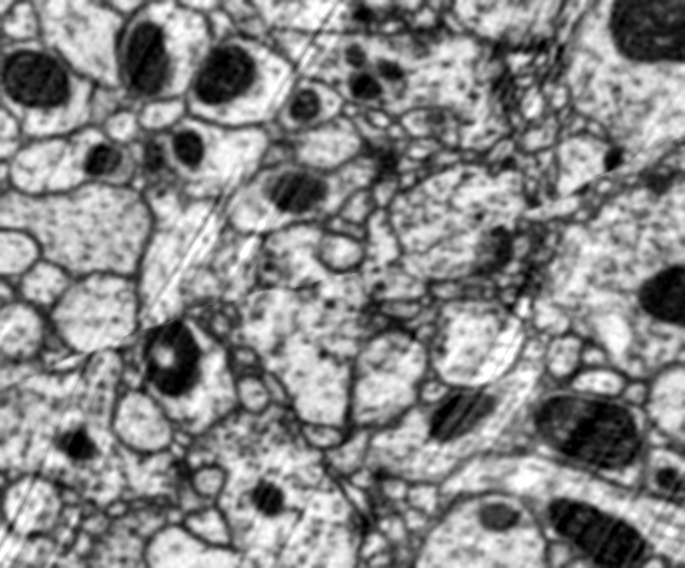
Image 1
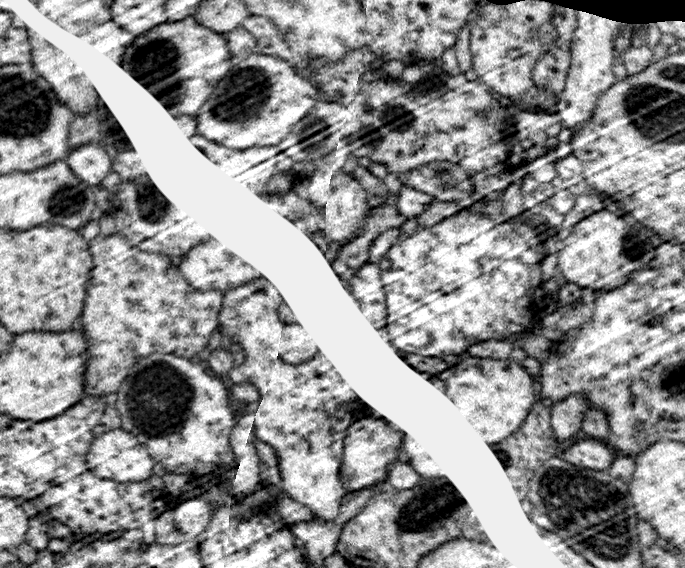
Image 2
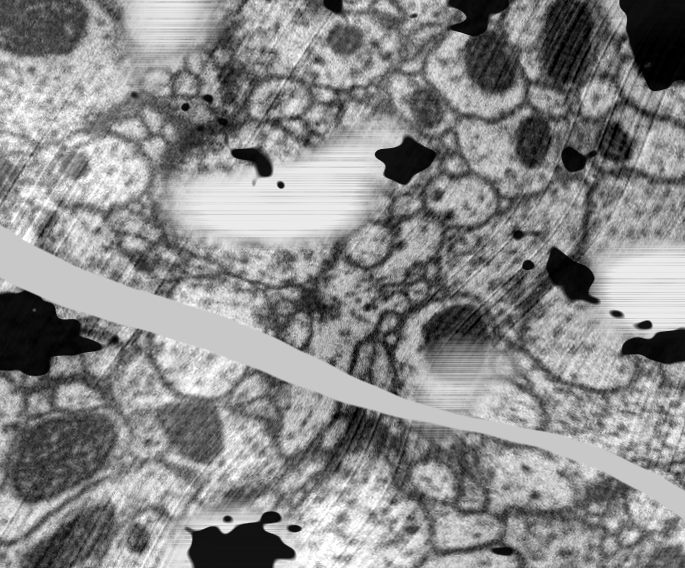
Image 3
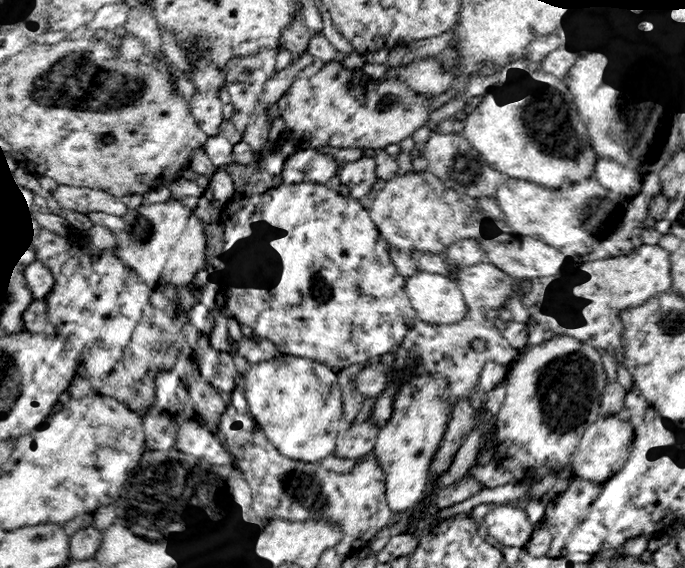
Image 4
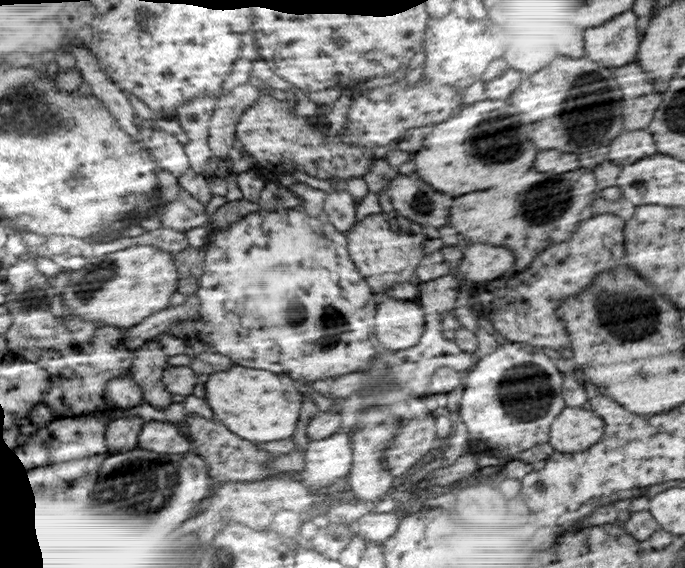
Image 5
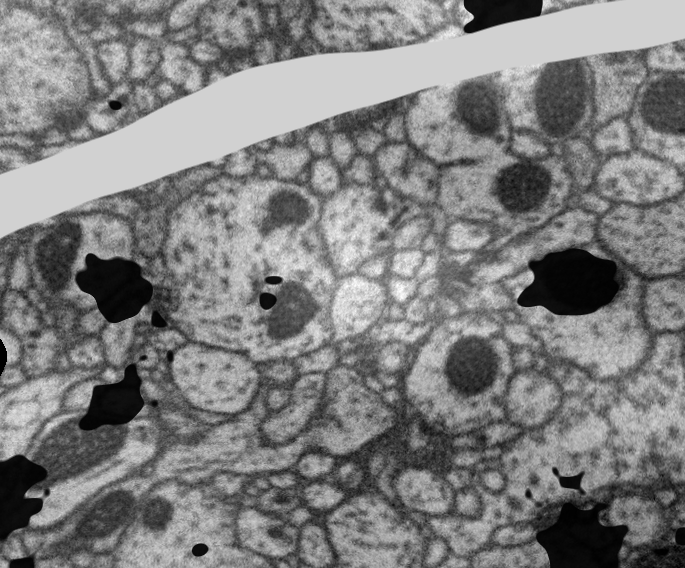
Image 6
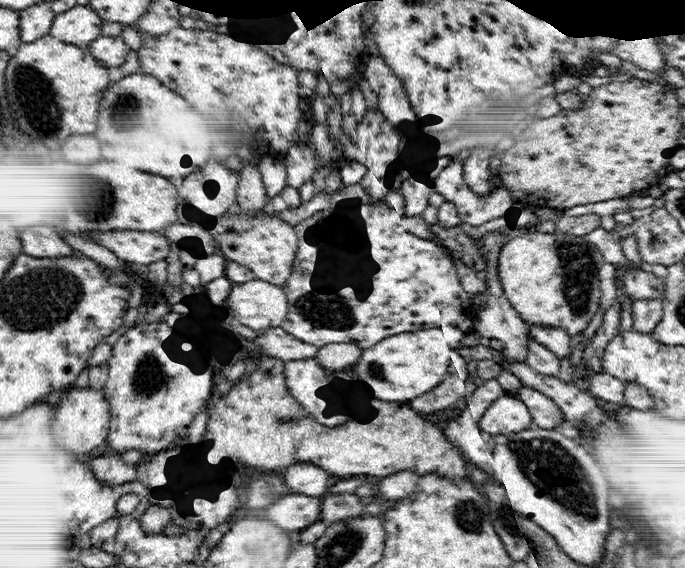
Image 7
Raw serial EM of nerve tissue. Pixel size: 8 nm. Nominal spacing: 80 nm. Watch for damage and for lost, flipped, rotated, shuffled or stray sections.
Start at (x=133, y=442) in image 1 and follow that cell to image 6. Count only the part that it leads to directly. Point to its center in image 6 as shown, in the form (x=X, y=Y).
(x=530, y=398)

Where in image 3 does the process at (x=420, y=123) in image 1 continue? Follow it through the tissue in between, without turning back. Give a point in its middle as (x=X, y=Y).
(x=273, y=100)

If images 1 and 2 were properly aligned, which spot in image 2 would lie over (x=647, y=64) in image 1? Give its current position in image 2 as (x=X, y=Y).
(x=659, y=145)

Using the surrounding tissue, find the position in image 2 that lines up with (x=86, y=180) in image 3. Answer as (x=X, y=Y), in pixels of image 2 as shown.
(x=623, y=271)

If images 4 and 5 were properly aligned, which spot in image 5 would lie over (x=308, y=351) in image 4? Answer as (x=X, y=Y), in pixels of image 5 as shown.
(x=269, y=364)

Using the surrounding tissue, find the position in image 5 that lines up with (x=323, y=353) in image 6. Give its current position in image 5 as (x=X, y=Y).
(x=371, y=371)

